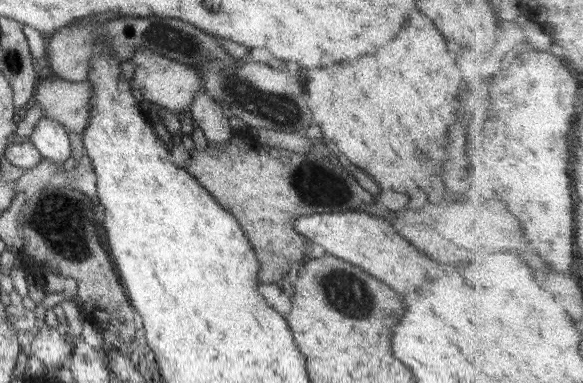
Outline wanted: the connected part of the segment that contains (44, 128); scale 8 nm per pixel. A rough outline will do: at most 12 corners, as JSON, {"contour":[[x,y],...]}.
{"contour":[[40,118],[29,141],[44,160],[70,157],[64,127]]}

